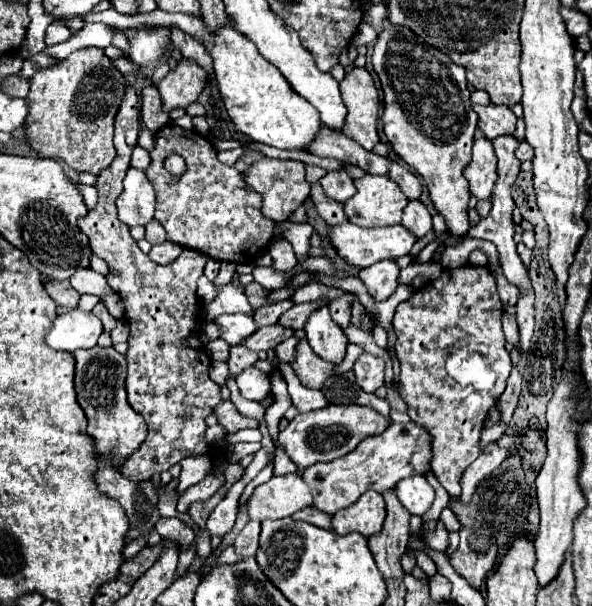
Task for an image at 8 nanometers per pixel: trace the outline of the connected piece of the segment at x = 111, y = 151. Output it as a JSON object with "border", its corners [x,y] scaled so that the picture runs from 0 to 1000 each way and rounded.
{"border":[[[140,79],[133,86],[123,86],[96,109],[69,116],[52,129],[52,149],[46,158],[49,188],[42,195],[46,238],[63,251],[66,261],[100,261],[130,284],[150,284],[164,290],[194,261],[191,198],[208,158],[211,158],[208,122],[191,112],[188,99],[167,79]]]}

